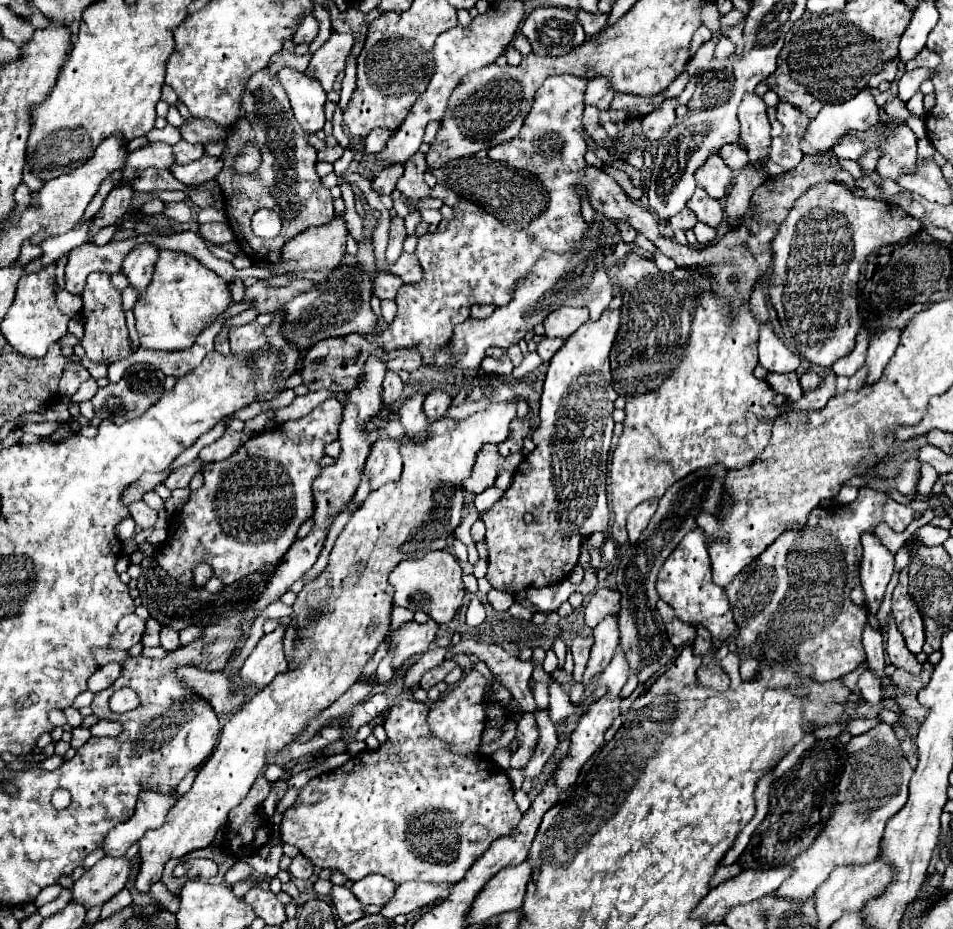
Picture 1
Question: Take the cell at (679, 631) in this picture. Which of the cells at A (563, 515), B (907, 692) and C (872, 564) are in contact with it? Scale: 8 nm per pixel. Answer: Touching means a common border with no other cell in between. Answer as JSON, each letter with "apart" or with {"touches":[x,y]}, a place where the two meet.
{"A":"apart","B":"apart","C":"apart"}

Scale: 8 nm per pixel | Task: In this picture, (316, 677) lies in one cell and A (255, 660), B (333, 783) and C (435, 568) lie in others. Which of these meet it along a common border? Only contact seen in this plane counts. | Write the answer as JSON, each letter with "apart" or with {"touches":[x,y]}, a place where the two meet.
{"A":{"touches":[286,664]},"B":"apart","C":{"touches":[402,561]}}

